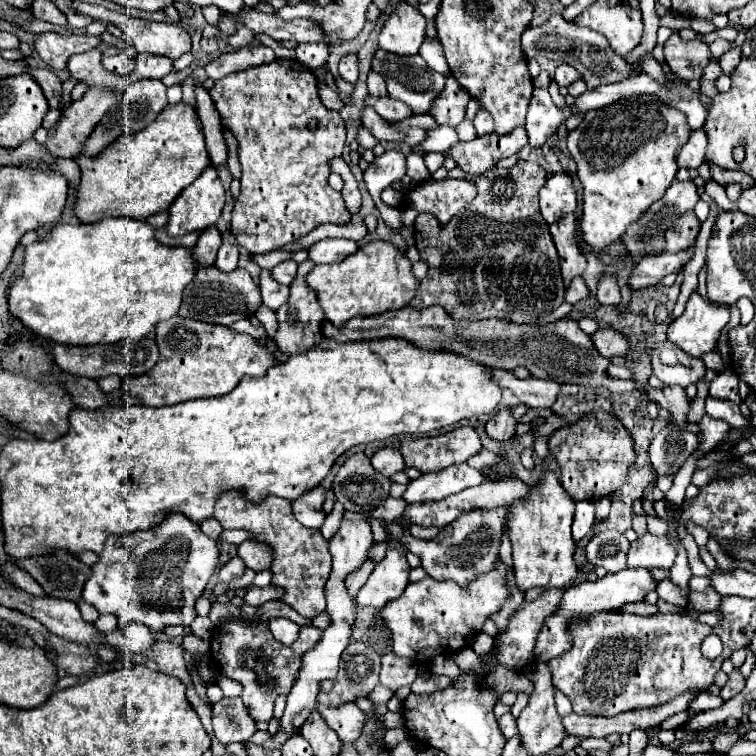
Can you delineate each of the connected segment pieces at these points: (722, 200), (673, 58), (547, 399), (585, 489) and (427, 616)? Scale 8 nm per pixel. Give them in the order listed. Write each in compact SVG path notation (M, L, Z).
M708 182L708 186L704 186L704 190L720 206L720 210L734 210L734 204L728 200L724 186L720 186L716 182Z
M678 31L664 44L664 58L672 72L684 80L700 80L702 70L710 62L710 48L702 40L680 40Z
M492 370L492 376L504 388L510 388L520 398L520 402L528 404L530 408L550 408L562 388L562 384L556 380L540 380L534 376L526 380L518 380L508 370Z
M592 410L588 412L588 418L558 428L550 436L548 446L550 450L560 450L560 480L576 500L598 500L614 494L628 480L630 466L636 464L632 434L606 410Z
M498 562L490 574L478 576L470 590L462 590L456 582L439 582L430 576L410 582L400 598L380 610L380 616L392 632L392 652L396 656L428 662L438 654L454 654L458 648L468 646L472 636L482 630L484 620L508 598L504 578L506 566Z

